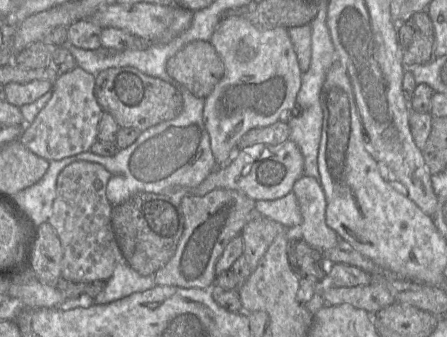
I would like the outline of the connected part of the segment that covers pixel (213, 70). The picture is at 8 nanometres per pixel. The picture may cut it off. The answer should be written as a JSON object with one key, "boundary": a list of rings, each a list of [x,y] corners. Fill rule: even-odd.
{"boundary":[[[193,41],[184,46],[166,65],[167,73],[193,95],[206,98],[221,80],[225,69],[210,41]]]}

